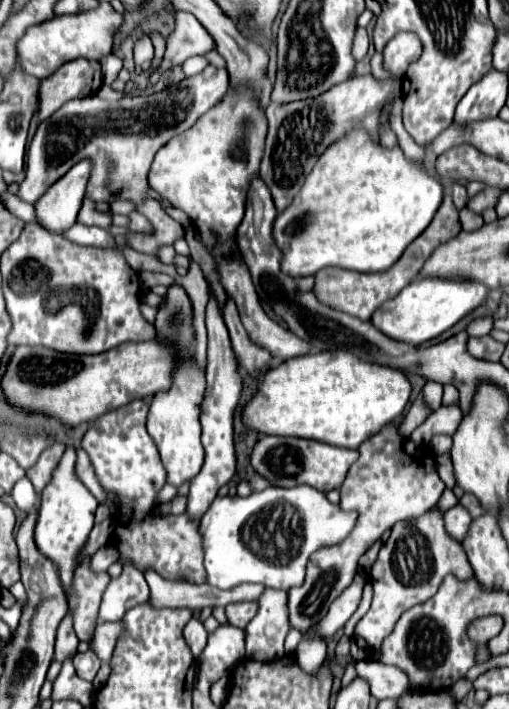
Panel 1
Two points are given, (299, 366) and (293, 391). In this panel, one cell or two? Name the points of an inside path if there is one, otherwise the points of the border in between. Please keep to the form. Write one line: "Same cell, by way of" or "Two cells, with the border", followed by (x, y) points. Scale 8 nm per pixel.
Same cell, by way of (296, 378)

